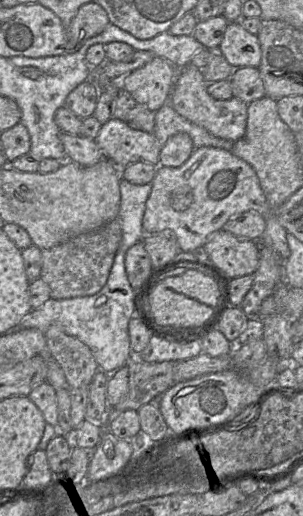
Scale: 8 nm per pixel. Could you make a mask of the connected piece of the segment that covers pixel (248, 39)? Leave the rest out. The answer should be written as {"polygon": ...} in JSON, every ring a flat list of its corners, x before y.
{"polygon":[[240,21,228,23,217,52,221,53,233,68,258,68,261,62,261,47,257,35,248,32]]}

